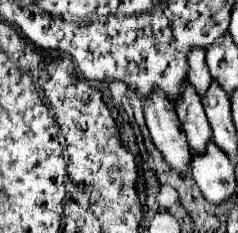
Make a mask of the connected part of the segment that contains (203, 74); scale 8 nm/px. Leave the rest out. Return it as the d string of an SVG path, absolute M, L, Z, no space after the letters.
M191 49L191 53L187 55L187 61L189 61L187 79L195 85L197 93L203 95L211 83L211 75L205 63L205 49Z

